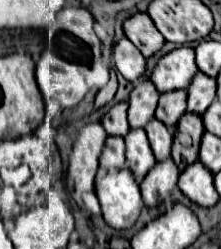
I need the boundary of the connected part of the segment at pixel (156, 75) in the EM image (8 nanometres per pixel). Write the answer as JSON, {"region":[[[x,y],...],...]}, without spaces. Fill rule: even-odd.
{"region":[[[179,46],[169,54],[161,56],[155,68],[151,70],[151,82],[159,92],[187,88],[191,84],[193,74],[197,72],[195,52],[189,46]]]}

